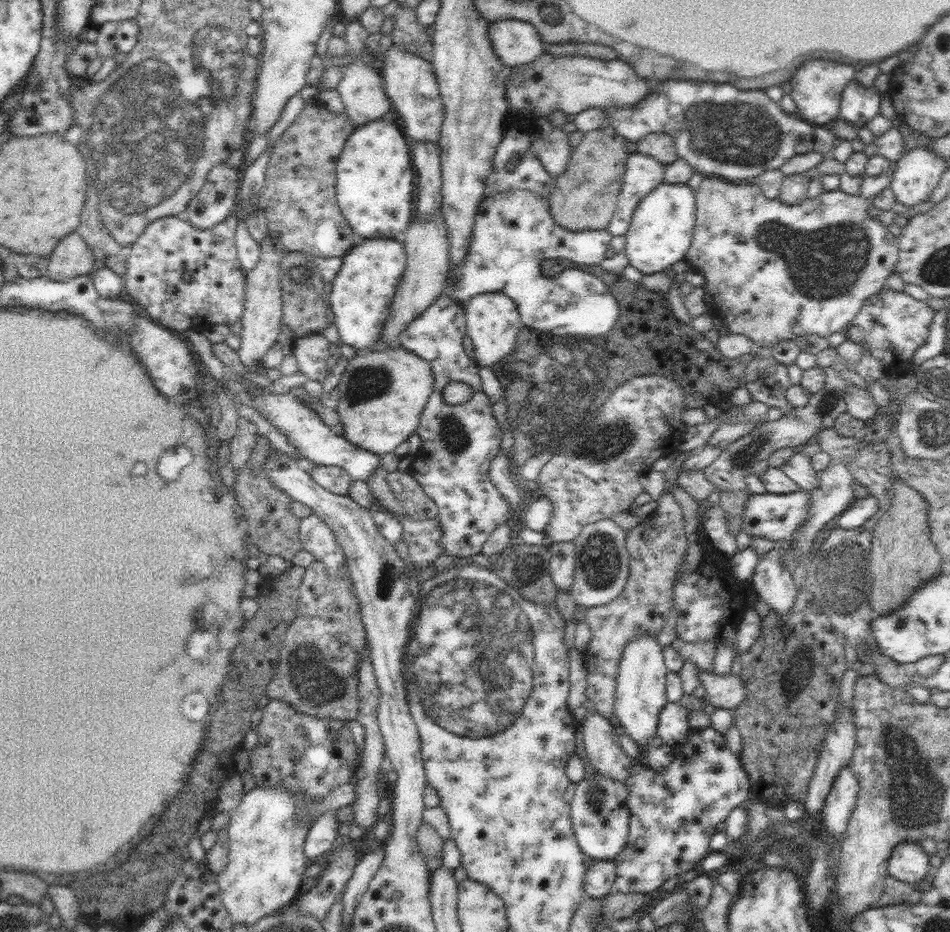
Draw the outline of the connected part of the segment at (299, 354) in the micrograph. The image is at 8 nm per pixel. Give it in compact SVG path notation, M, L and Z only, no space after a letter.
M309 333L294 339L293 355L296 357L299 371L304 373L310 381L322 381L323 386L330 373L326 366L330 358L331 343L320 333Z

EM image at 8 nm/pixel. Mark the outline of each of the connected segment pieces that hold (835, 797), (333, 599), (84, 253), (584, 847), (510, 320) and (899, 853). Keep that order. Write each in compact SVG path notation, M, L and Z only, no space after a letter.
M846 765L836 775L834 786L822 808L822 823L833 836L844 836L848 822L854 812L855 802L859 792L858 780L852 773L852 766Z
M314 559L306 568L299 586L299 603L295 617L286 629L279 665L265 694L270 699L280 698L290 703L294 710L318 718L331 716L338 720L354 720L359 709L359 660L366 654L365 628L361 619L360 602L353 593L353 581L349 576L347 563L341 574L330 578L320 560Z
M78 230L62 238L48 259L47 276L60 282L92 274L99 265Z
M596 771L576 784L570 806L572 830L580 850L591 860L613 860L625 848L629 835L630 808L628 787L616 779L598 775Z
M483 293L470 299L464 305L466 314L467 337L472 339L476 363L480 366L492 366L514 350L516 334L522 326L516 304L503 293Z
M906 840L897 844L892 854L889 874L896 880L917 885L926 876L930 868L929 854L924 852L921 843Z

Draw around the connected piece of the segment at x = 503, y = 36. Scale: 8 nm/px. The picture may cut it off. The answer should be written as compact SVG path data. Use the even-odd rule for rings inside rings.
M520 19L489 22L487 36L506 69L528 65L544 53L543 42L536 27Z

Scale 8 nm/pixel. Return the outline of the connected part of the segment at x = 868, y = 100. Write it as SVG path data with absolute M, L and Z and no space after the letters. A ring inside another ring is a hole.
M852 80L843 90L839 118L856 127L866 126L880 112L880 101L875 86L862 86L858 80Z

